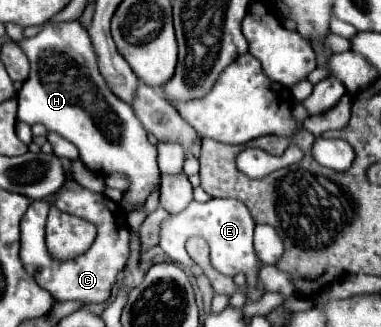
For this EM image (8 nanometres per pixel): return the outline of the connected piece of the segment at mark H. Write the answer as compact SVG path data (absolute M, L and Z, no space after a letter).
M78 21L70 23L54 23L44 25L44 29L32 37L18 43L22 51L30 59L30 77L24 81L20 93L18 93L18 121L24 121L28 125L42 123L48 131L60 133L64 139L72 141L80 151L80 161L94 173L110 175L116 171L122 171L130 177L130 187L126 191L126 197L130 203L140 203L148 199L148 191L160 183L160 173L156 167L156 147L150 143L146 129L136 119L130 105L116 99L112 91L108 91L98 67L96 67L96 53L92 47L92 41L86 33L86 29Z

